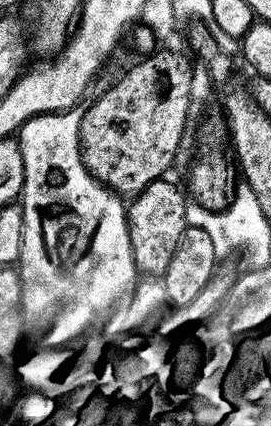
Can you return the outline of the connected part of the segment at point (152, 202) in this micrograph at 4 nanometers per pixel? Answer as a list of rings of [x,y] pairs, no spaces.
[[[168,180],[149,184],[140,194],[130,199],[127,206],[127,232],[135,269],[143,276],[162,276],[169,268],[169,260],[177,244],[187,231],[186,208],[188,201],[183,200],[184,191]]]

